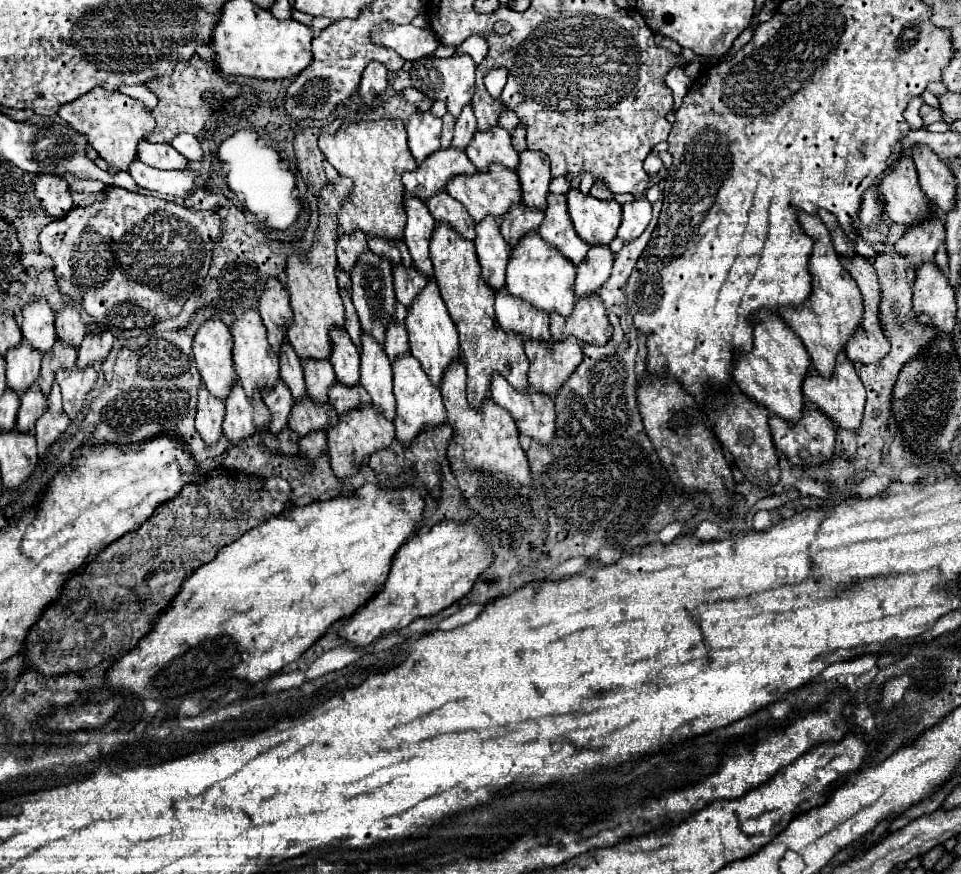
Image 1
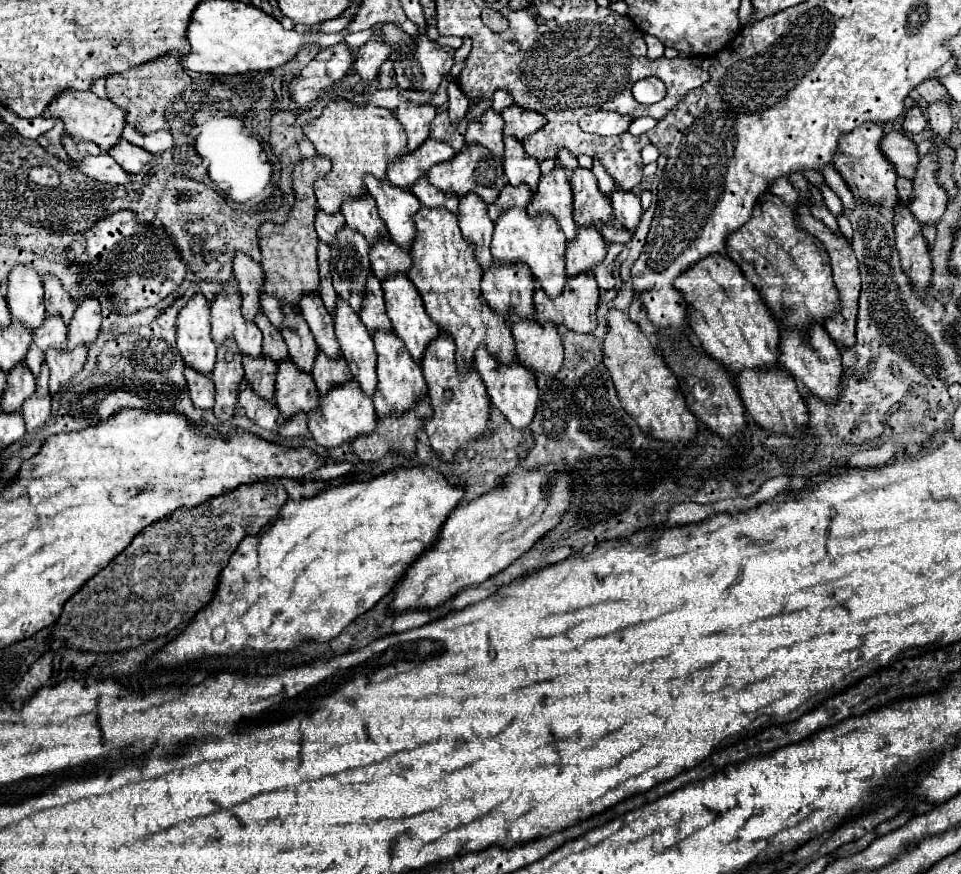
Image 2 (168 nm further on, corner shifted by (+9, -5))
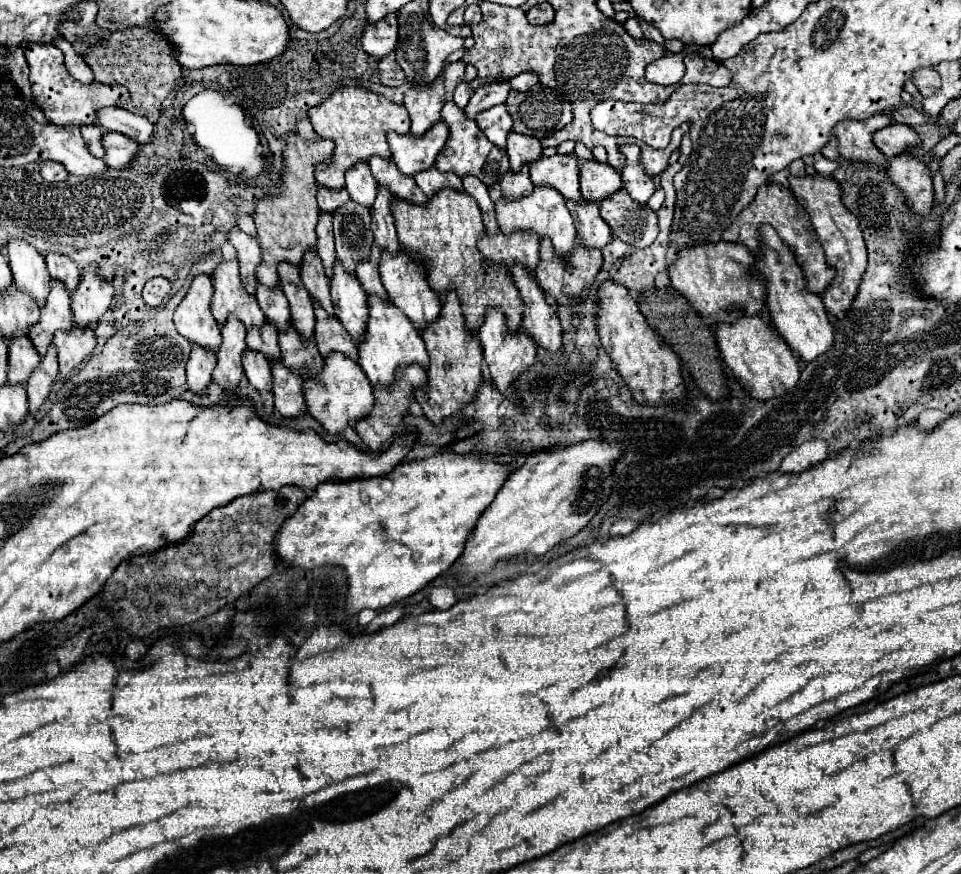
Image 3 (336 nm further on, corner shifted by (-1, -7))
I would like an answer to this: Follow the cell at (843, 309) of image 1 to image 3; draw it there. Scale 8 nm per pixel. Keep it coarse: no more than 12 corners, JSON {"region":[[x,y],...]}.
{"region":[[779,183],[759,187],[725,241],[759,251],[757,229],[769,223],[791,247],[807,289],[821,293],[827,265],[807,215]]}

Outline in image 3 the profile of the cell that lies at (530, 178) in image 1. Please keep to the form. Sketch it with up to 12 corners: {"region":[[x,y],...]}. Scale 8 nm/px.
{"region":[[511,131],[505,149],[511,171],[539,159],[539,139]]}

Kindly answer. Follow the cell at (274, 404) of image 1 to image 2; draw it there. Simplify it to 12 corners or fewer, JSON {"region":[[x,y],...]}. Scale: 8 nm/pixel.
{"region":[[243,357],[245,379],[273,401],[277,365],[271,359]]}

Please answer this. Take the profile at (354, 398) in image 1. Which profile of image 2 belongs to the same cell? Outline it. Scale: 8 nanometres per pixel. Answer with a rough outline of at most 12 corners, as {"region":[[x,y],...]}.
{"region":[[319,353],[313,369],[319,393],[351,381],[343,357]]}

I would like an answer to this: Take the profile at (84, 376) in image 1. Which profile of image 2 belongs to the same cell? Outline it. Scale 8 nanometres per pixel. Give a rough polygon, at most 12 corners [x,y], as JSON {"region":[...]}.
{"region":[[87,347],[73,351],[49,349],[49,389],[59,389],[83,371]]}

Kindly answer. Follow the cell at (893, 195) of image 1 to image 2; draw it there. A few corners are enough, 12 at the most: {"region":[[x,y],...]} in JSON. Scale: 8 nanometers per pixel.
{"region":[[865,123],[839,141],[833,165],[851,193],[895,209],[897,171],[883,129]]}

